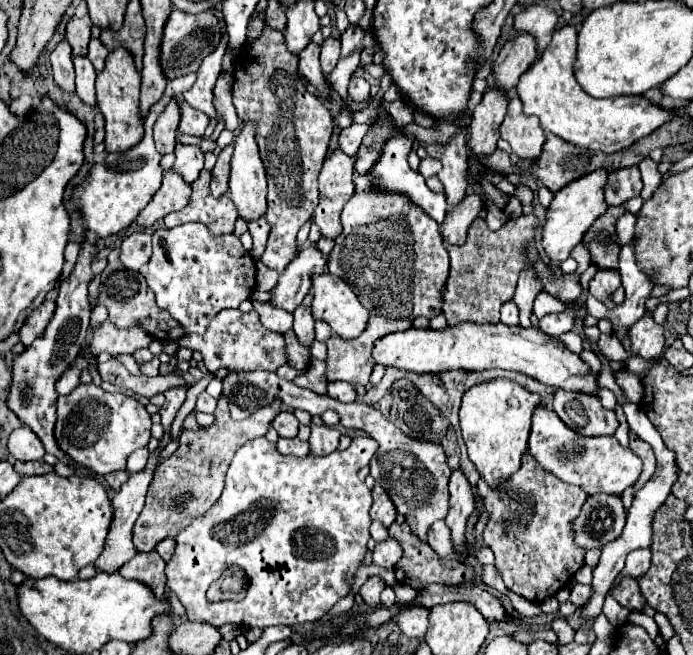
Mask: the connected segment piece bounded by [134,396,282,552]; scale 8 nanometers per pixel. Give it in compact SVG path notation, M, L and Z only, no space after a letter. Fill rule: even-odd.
M220 396L218 408L214 412L216 422L212 426L208 426L200 432L182 430L178 450L154 472L152 484L146 494L146 506L134 524L136 550L152 552L160 540L178 536L180 530L184 530L196 518L200 518L210 506L214 506L214 502L222 494L224 476L226 476L226 470L230 466L234 452L248 440L264 436L272 424L272 420L280 412L282 412L282 402L274 400L244 420L232 420L230 408L228 408L228 398Z

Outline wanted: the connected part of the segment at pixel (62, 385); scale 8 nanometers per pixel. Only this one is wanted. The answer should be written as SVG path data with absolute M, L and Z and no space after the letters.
M90 342L80 348L76 360L70 364L70 368L68 368L68 370L60 376L60 380L56 382L56 392L58 392L58 394L70 394L70 392L80 384L80 376L82 376L84 370L90 374L94 384L97 386L101 385L102 380L98 373L98 362L90 362L90 360L86 358L86 354L96 360L96 356L94 356L94 352L92 352L92 348L90 348Z

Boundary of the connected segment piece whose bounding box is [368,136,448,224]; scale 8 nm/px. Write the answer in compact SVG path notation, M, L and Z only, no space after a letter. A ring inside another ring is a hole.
M392 136L384 148L382 148L382 154L378 158L378 162L372 166L372 170L368 172L370 176L370 182L372 186L378 190L378 192L384 192L384 194L404 194L408 196L416 206L420 206L428 216L432 216L438 224L444 222L448 211L446 198L444 194L434 194L426 182L424 182L424 176L416 170L412 170L408 166L408 154L412 150L412 140L408 136Z

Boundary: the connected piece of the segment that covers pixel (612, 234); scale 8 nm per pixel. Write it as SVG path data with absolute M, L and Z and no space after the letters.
M608 208L608 212L604 214L604 216L600 216L590 228L588 228L588 232L584 234L584 238L582 238L582 244L586 246L586 250L590 252L590 256L592 256L592 262L596 264L596 268L598 270L618 270L618 256L620 256L620 244L616 242L618 240L618 232L616 232L616 222L618 222L618 218L622 216L622 214L626 214L628 210L626 208Z

